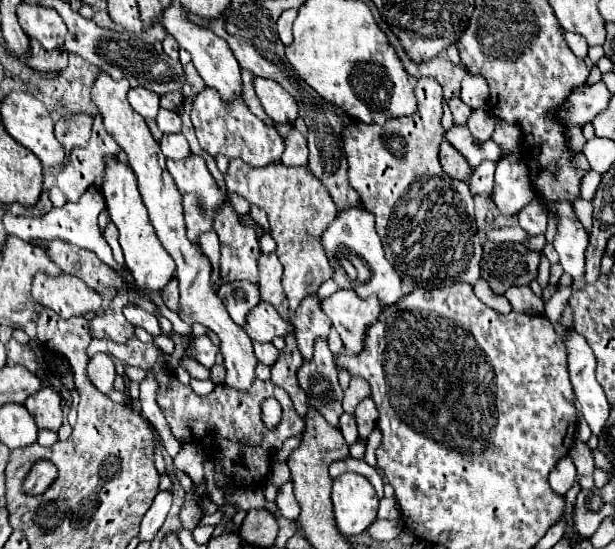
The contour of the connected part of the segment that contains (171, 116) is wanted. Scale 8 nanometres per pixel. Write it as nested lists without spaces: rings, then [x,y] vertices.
[[[160,108],[160,110],[158,110],[158,116],[156,116],[156,124],[158,124],[158,128],[160,128],[164,134],[180,132],[180,116],[178,116],[174,110],[164,110],[164,108]]]

